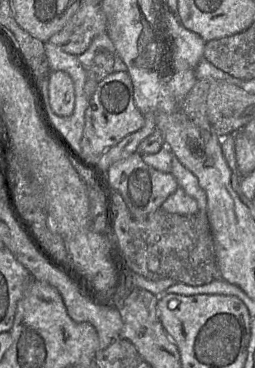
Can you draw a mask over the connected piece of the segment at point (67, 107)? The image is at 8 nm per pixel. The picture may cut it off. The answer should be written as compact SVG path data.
M51 71L49 74L48 98L54 113L70 116L75 106L74 83L64 71Z

